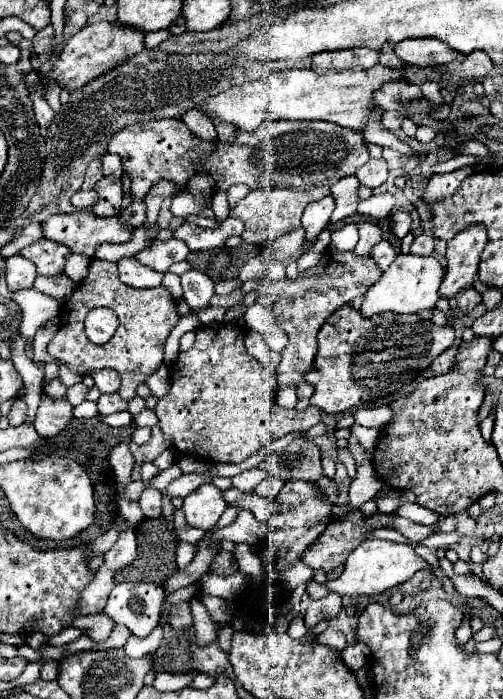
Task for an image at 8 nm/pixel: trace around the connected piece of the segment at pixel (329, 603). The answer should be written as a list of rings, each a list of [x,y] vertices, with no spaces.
[[[328,593],[324,599],[310,601],[310,605],[306,609],[306,615],[304,615],[306,627],[310,629],[324,619],[336,617],[340,613],[340,609],[342,609],[342,597],[336,597],[336,593]]]

